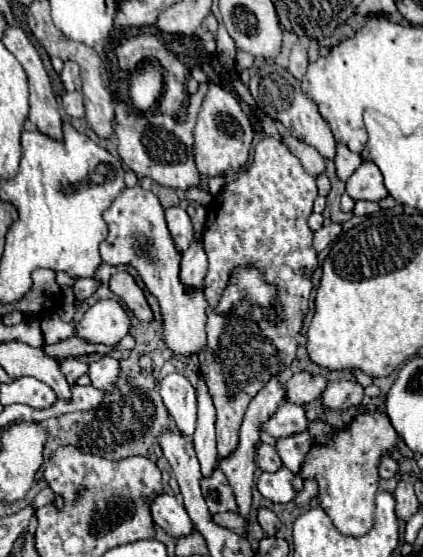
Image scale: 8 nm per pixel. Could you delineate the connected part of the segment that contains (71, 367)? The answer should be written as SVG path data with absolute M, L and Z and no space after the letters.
M68 358L68 360L60 362L60 370L64 372L66 380L72 384L72 382L76 382L82 374L88 372L88 364L86 364L86 362L80 362L80 358Z

